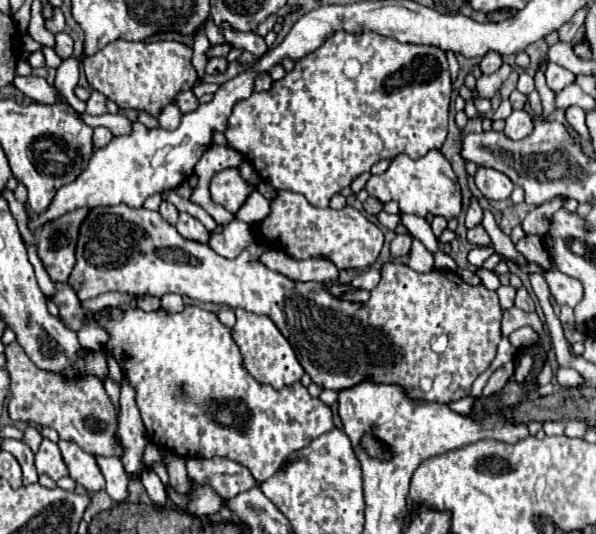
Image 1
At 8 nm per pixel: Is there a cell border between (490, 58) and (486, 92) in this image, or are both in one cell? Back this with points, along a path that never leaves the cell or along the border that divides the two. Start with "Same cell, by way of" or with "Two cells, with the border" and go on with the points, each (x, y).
Two cells, with the border (483, 74), (494, 74), (504, 63)

